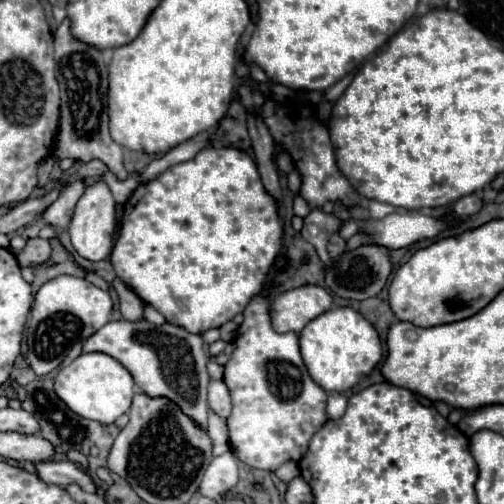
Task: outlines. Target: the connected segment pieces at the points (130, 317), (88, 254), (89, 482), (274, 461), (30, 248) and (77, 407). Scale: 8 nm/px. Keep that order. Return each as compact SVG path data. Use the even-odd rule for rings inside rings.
M117 277L111 287L115 289L117 297L119 297L119 311L123 315L123 319L127 321L137 321L143 317L143 301Z
M99 179L85 189L85 193L75 205L73 219L69 223L69 235L71 235L71 225L73 225L73 247L81 257L89 261L101 261L111 253L113 233L115 233L115 201L105 181Z
M71 461L35 463L35 471L37 471L37 477L45 483L55 483L55 485L61 485L61 487L67 487L69 483L77 483L81 489L95 493L93 479Z
M259 293L251 299L251 303L243 311L243 323L239 325L237 337L235 337L235 351L231 353L223 381L231 391L233 411L227 417L229 427L229 445L233 453L247 463L253 469L265 469L265 471L277 471L287 461L301 461L301 457L307 453L311 437L321 429L321 425L329 419L327 417L327 393L311 379L307 373L307 367L299 353L299 337L297 333L277 333L271 327L269 317L269 299L267 295Z
M35 237L27 241L27 247L17 255L21 267L37 267L45 265L51 259L51 245L47 239Z
M83 353L75 361L59 369L55 377L55 393L77 415L99 423L113 423L119 415L129 411L135 393L135 383L129 371L113 357L105 353Z

